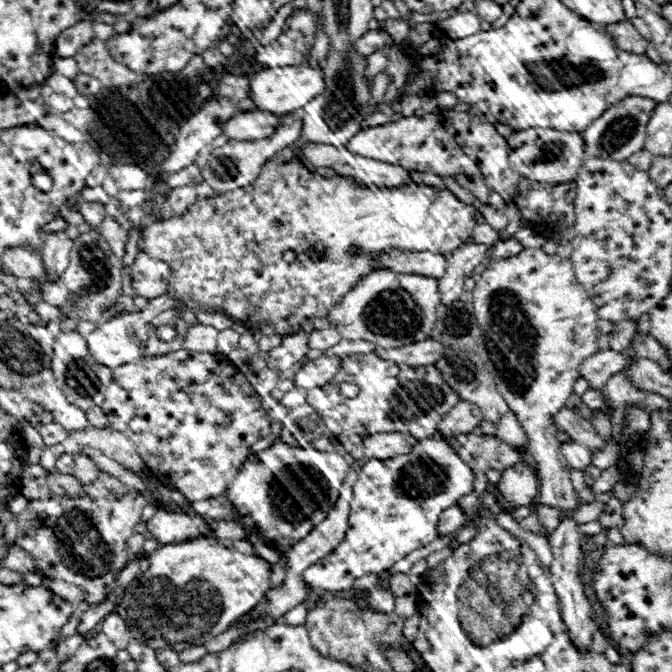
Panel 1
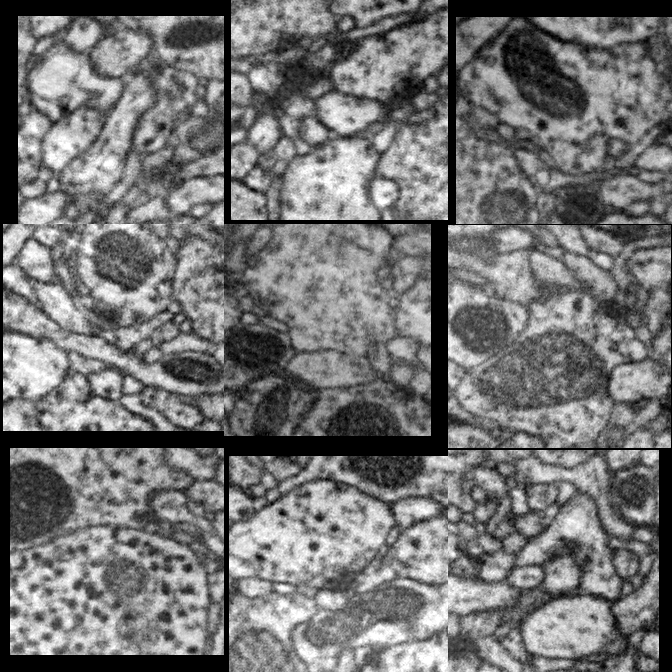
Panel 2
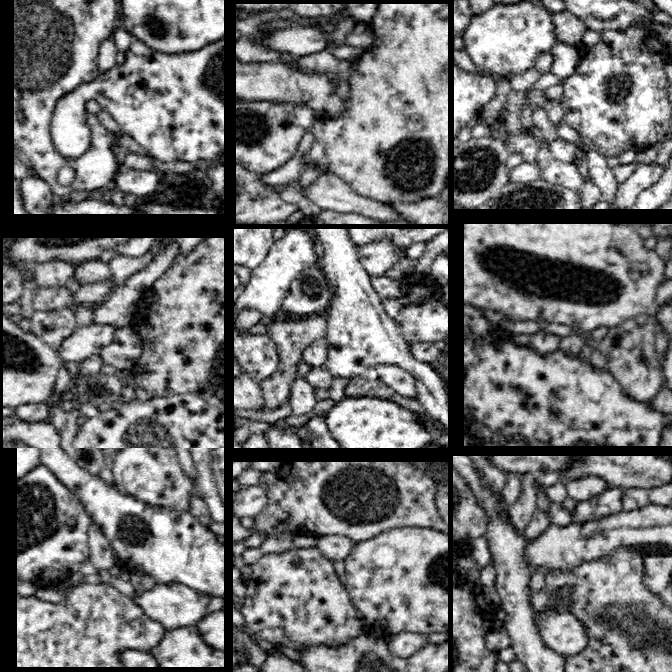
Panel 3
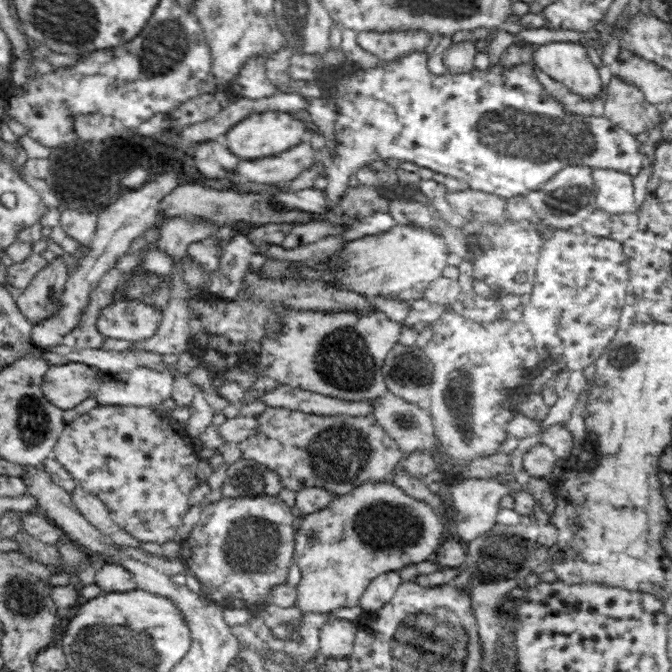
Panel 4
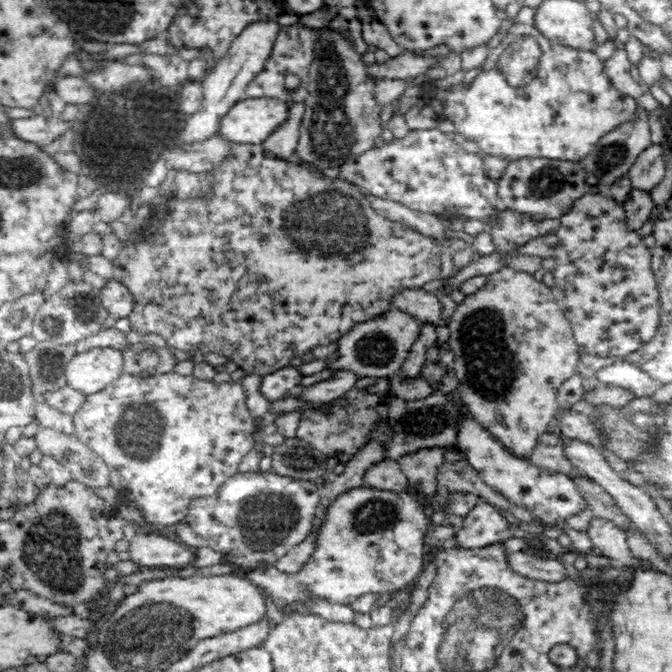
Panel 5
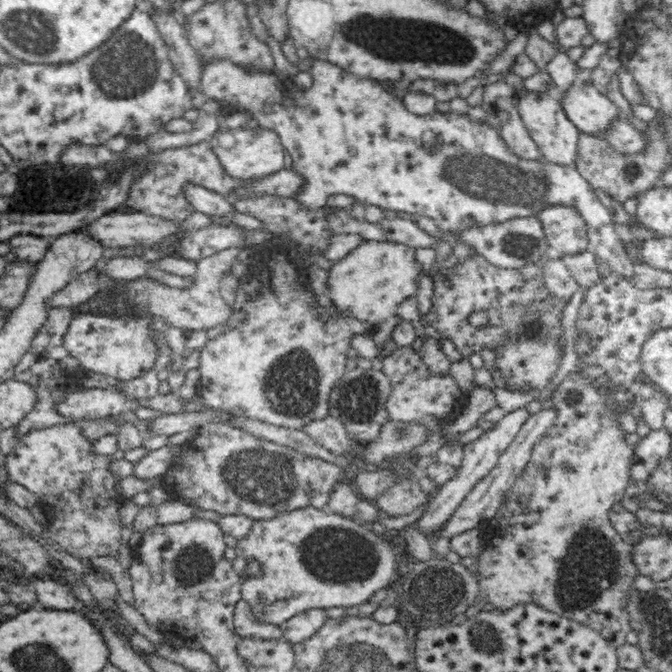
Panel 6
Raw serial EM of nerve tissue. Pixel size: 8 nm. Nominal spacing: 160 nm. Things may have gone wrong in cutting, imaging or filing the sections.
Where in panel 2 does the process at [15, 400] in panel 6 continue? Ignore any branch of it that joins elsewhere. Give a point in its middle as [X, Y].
[630, 382]

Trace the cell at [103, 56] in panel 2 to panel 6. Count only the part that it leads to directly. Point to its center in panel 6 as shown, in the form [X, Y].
[592, 113]

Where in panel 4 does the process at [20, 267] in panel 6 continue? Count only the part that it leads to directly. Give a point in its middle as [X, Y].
[41, 299]

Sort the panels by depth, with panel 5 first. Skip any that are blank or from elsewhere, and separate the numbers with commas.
5, 1, 4, 6, 3, 2

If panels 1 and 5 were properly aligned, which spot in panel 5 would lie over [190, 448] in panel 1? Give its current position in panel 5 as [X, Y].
[168, 474]

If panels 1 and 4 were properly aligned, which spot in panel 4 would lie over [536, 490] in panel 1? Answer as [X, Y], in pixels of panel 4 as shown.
[482, 547]

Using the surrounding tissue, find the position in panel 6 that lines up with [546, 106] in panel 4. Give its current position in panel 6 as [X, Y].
[509, 148]

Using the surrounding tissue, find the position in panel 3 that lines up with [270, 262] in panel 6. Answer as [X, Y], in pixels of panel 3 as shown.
[393, 50]

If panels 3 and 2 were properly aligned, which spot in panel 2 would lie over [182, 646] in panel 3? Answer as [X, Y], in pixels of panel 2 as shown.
[361, 161]

